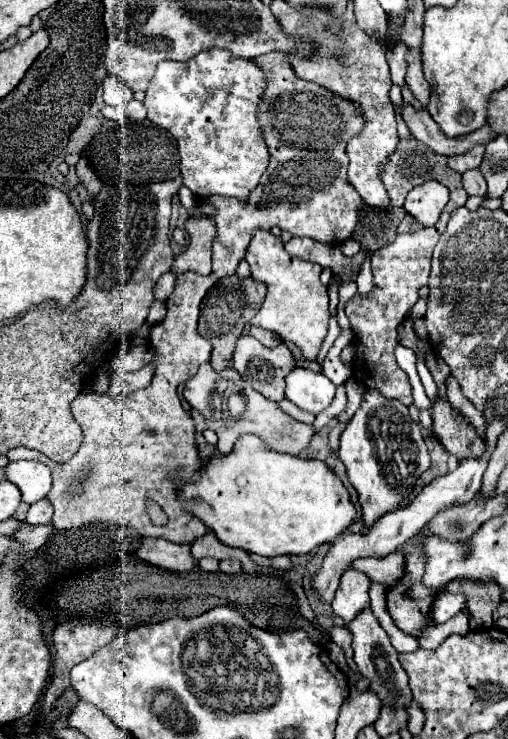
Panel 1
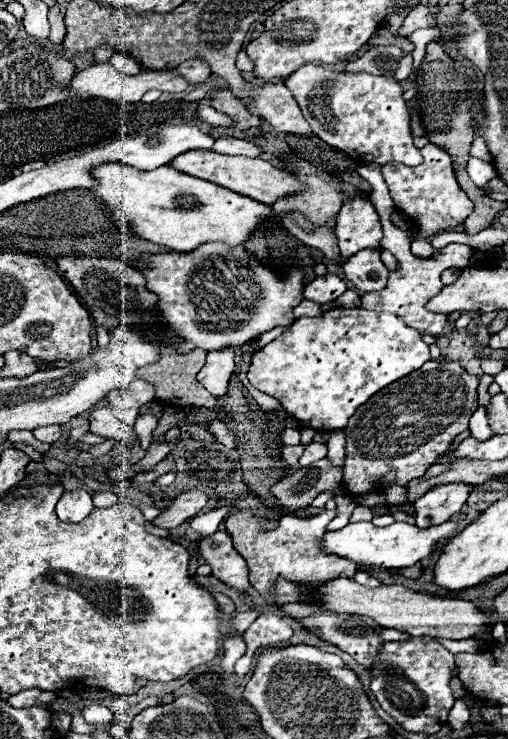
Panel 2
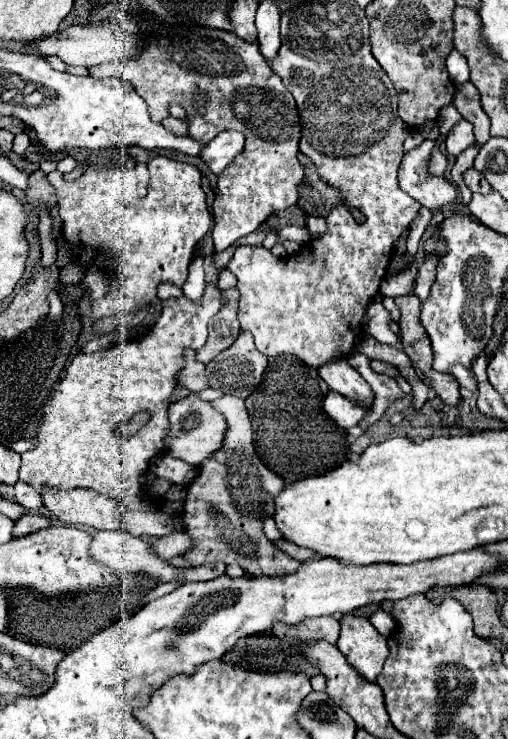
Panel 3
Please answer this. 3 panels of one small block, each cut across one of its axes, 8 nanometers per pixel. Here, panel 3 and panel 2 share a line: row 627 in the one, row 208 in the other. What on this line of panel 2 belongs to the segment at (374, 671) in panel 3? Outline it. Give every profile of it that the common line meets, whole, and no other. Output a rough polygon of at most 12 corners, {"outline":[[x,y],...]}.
{"outline":[[368,198],[342,204],[336,238],[344,258],[380,248],[380,218]]}

